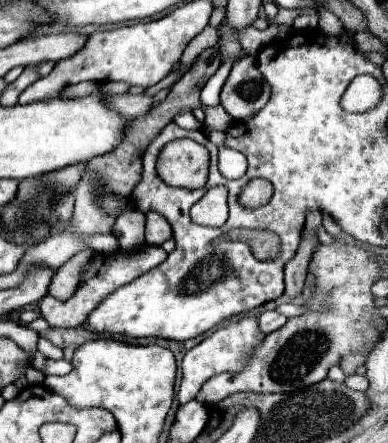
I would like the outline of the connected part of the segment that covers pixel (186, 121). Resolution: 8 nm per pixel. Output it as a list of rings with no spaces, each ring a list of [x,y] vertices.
[[[179,111],[173,119],[179,127],[185,127],[185,129],[199,129],[199,121],[193,117],[191,111]]]

